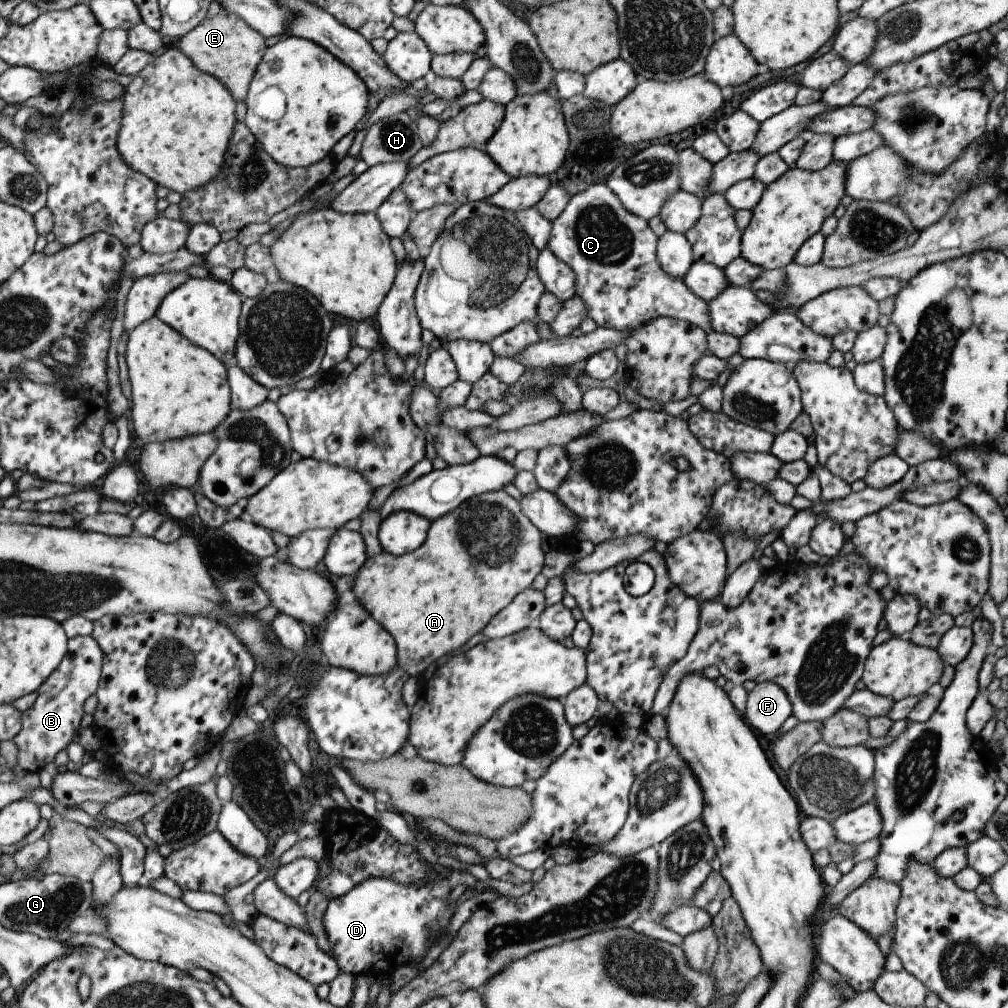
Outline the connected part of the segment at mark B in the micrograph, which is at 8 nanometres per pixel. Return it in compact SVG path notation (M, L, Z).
M91 635L66 639L65 656L59 661L57 668L37 688L37 696L33 704L20 714L20 729L12 738L13 744L17 747L17 766L24 768L29 774L39 772L45 764L53 761L59 750L66 748L71 742L71 736L80 726L81 716L84 714L83 702L94 694L100 681L102 662L103 653Z

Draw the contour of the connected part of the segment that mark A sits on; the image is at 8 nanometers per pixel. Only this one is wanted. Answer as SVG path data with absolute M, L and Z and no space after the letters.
M503 489L481 493L464 500L457 508L431 521L426 532L426 539L413 552L393 556L381 551L379 554L367 557L353 576L351 590L354 598L363 607L363 610L366 610L371 615L371 618L393 637L397 651L396 666L401 667L401 670L404 670L409 677L417 678L437 659L453 652L453 650L457 650L457 648L461 648L473 634L482 632L495 614L504 606L507 606L517 593L530 586L531 581L540 572L544 563L545 555L541 551L542 536L543 534L540 530L537 530L537 527L533 526L533 523L521 512L519 503L507 495Z

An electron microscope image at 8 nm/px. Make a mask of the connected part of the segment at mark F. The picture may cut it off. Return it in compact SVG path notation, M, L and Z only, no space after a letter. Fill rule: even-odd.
M755 683L747 693L744 712L741 714L752 730L761 734L773 734L789 715L792 706L785 691L777 683Z

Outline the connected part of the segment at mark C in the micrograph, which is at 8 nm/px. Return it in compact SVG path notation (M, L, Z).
M605 183L592 184L583 192L570 196L564 210L550 223L547 250L574 272L574 294L585 303L586 316L597 327L629 331L657 317L667 317L687 321L706 334L713 331L707 303L697 298L682 280L671 278L660 269L656 259L658 237L649 229L644 218L635 216L622 207Z

